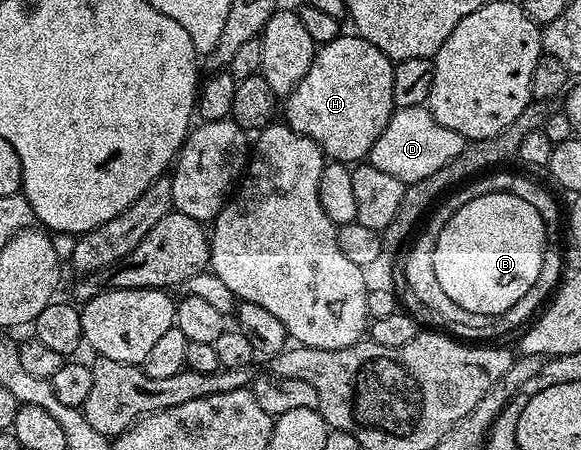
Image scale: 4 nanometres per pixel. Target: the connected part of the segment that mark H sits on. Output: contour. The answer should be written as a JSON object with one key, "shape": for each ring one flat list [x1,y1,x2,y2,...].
{"shape":[[343,33,336,40,321,43,315,49,312,64,308,72,304,72,304,80,296,84,291,94,285,95,284,122,296,132,311,138,327,159,358,164,369,155,372,144,380,140,380,132,384,132,388,120,394,115,396,109,392,100,394,62,387,54,380,52,380,48,368,44,368,40,350,34]]}

